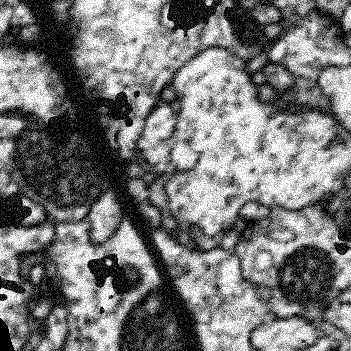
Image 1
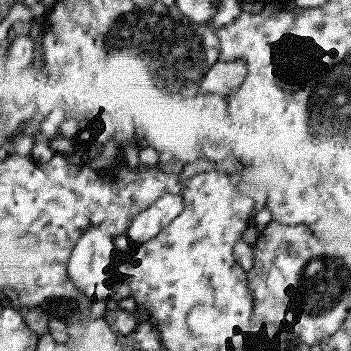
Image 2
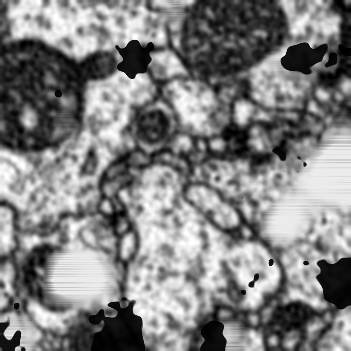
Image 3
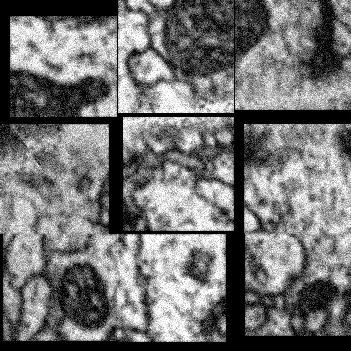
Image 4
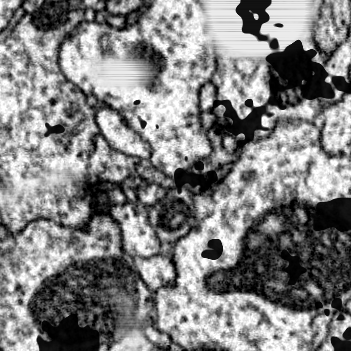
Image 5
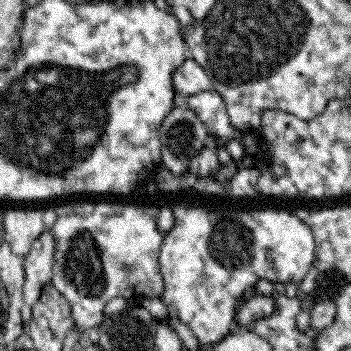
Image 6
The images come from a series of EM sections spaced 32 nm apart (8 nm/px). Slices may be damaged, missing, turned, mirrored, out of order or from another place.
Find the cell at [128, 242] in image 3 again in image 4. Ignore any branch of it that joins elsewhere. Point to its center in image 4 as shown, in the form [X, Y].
[131, 240]

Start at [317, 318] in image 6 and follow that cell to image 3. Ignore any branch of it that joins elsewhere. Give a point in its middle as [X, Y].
[292, 338]

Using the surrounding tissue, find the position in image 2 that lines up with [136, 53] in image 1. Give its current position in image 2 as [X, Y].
[50, 197]

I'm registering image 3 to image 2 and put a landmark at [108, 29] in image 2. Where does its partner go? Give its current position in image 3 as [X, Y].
[278, 10]

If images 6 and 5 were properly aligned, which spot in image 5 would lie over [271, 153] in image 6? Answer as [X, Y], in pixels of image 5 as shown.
[85, 193]

